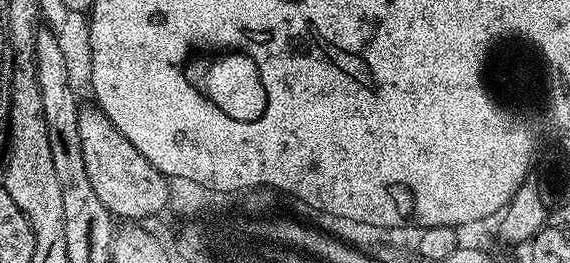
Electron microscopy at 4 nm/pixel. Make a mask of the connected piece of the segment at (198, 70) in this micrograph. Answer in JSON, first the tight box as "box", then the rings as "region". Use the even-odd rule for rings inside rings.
{"box":[181,48,269,124],"region":[[[233,48],[233,56],[221,56],[221,49],[216,52],[221,64],[213,64],[213,68],[205,68],[205,60],[213,60],[213,54],[194,50],[187,58],[181,59],[181,76],[185,76],[185,84],[195,86],[197,96],[213,108],[213,112],[221,112],[229,124],[257,124],[257,120],[265,120],[265,112],[269,112],[269,88],[257,80],[257,76],[249,76],[245,68],[241,68],[241,56]]]}

